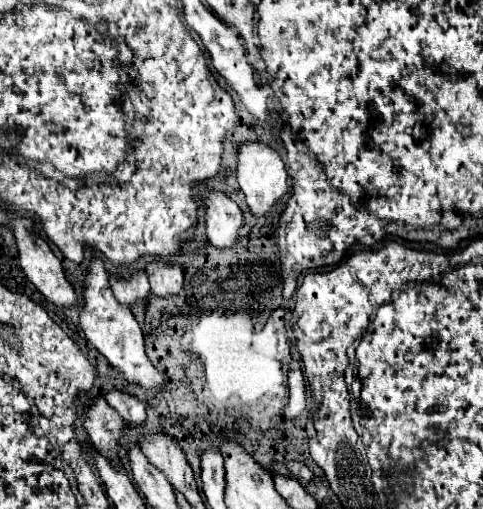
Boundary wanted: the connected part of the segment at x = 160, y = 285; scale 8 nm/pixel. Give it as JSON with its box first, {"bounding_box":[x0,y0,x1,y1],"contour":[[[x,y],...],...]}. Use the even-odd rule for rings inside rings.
{"bounding_box":[146,264,184,296],"contour":[[[148,264],[146,274],[150,280],[152,294],[168,296],[178,294],[184,286],[184,274],[178,264]]]}

